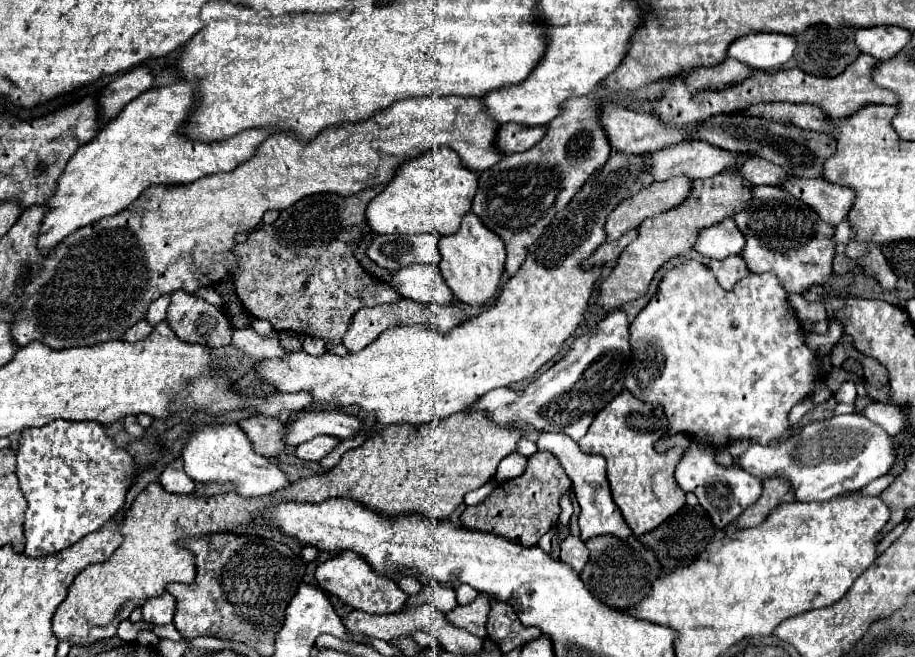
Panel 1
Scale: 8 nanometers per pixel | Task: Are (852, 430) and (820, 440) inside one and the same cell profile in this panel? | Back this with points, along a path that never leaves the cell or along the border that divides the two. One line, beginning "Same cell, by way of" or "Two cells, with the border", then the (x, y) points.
Same cell, by way of (836, 440)

